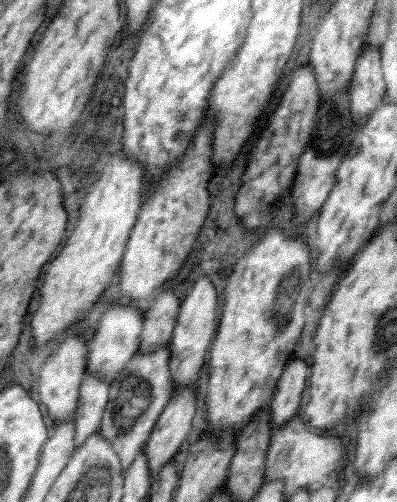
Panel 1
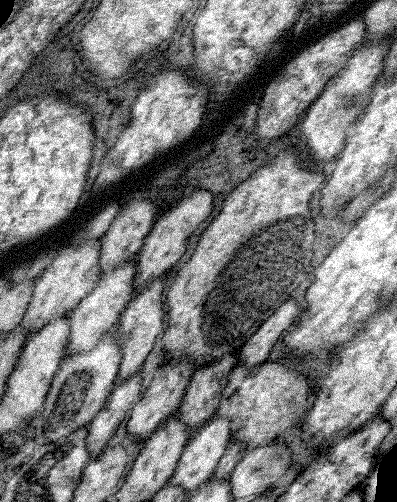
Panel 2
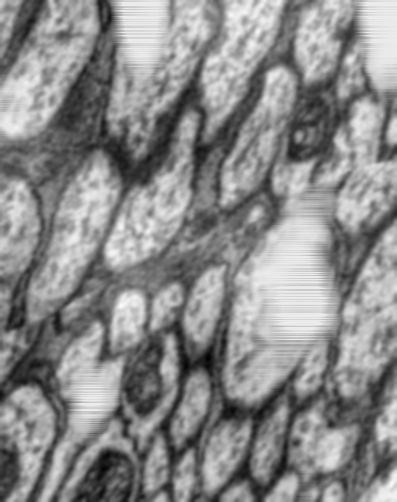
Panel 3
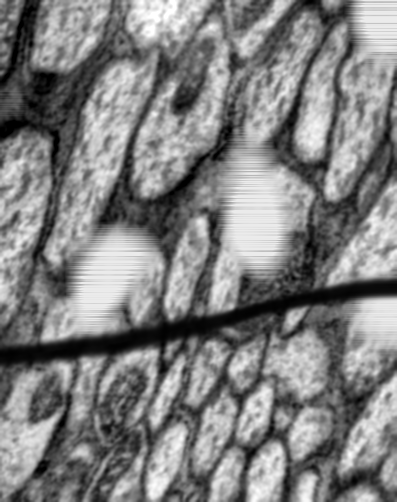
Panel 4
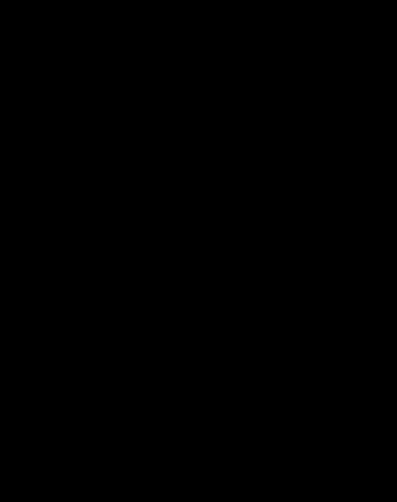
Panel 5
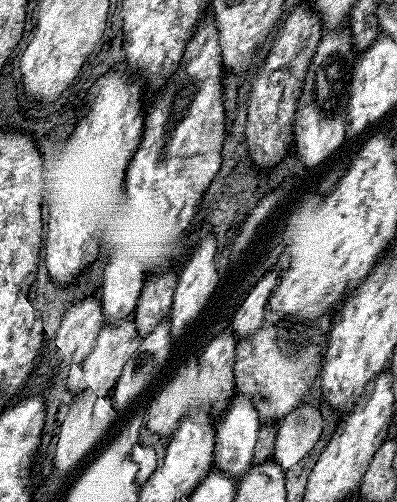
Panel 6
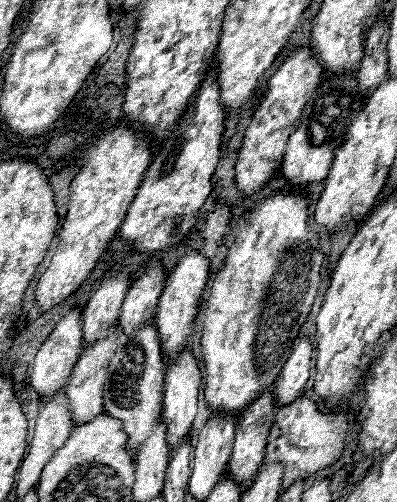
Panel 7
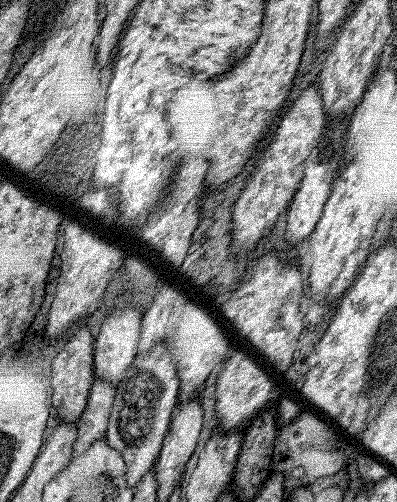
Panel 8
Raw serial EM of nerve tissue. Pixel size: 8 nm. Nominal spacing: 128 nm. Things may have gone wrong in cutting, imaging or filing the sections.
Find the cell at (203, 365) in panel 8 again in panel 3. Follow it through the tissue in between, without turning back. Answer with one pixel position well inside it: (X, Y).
(198, 324)

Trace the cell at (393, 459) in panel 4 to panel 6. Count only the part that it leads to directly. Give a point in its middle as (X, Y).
(381, 482)

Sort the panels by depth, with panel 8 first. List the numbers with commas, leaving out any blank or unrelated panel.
8, 1, 3, 7, 6, 2, 4

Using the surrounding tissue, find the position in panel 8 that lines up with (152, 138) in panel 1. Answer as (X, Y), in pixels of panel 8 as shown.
(134, 152)

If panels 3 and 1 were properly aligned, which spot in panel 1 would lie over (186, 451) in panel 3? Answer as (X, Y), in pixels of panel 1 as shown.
(163, 457)

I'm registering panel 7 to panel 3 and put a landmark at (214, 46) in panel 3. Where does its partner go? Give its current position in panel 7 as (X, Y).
(231, 42)

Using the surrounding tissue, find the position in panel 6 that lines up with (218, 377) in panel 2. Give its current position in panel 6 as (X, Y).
(221, 345)

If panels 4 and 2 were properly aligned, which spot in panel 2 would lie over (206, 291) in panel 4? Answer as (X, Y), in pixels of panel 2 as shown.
(188, 250)

